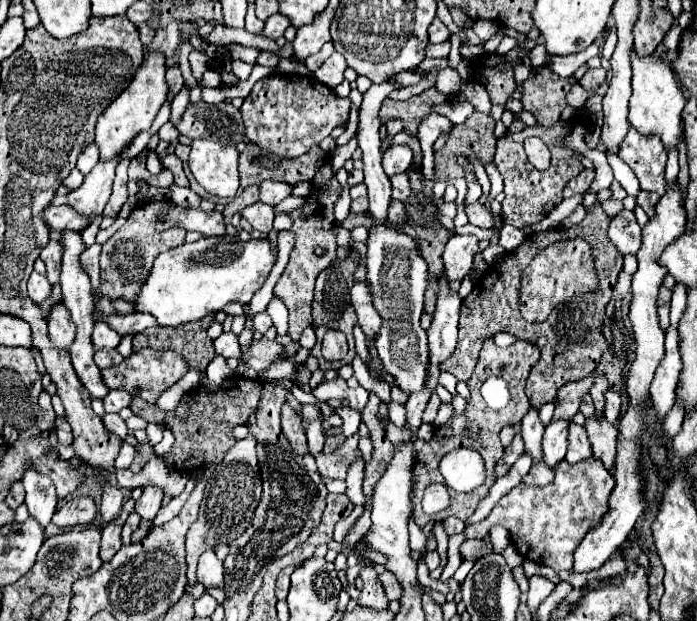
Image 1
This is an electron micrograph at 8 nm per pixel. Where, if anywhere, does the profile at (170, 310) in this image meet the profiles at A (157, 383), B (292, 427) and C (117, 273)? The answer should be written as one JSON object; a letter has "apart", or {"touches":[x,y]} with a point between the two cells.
{"A":"apart","B":"apart","C":{"touches":[152,267]}}

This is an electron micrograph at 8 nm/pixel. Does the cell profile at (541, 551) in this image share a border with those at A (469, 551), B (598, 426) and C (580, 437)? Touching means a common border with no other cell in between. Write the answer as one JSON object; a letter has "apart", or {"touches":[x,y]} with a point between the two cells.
{"A":{"touches":[477,539]},"B":{"touches":[601,463]},"C":{"touches":[576,463]}}

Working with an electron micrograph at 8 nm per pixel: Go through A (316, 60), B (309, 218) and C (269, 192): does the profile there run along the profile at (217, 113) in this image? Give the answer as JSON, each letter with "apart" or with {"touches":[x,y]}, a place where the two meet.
{"A":"apart","B":"apart","C":"apart"}

